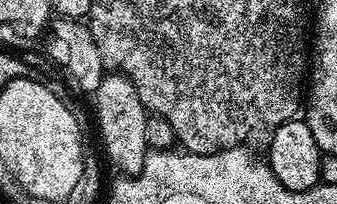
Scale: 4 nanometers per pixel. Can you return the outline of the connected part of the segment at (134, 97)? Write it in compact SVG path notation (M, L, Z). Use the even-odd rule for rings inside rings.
M108 74L94 93L94 100L96 124L100 127L100 140L104 143L104 152L108 155L109 162L114 167L121 168L121 173L137 176L150 151L146 142L146 118L150 113L144 107L142 98L138 98L138 90L134 90L128 76Z

